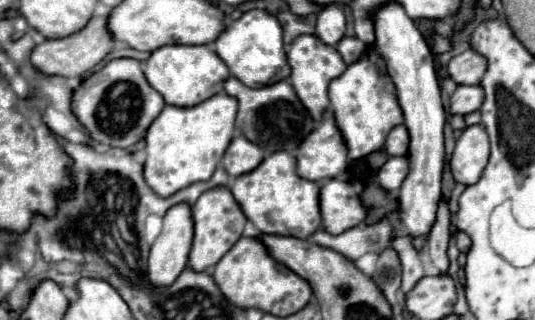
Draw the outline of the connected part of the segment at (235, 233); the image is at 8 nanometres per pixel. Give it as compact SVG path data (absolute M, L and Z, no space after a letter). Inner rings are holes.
M217 186L211 188L209 192L203 192L199 200L193 204L193 220L195 220L195 238L189 254L189 266L197 272L215 266L231 250L231 246L243 236L243 228L247 222L241 206L237 204L237 200L233 198L227 186Z

